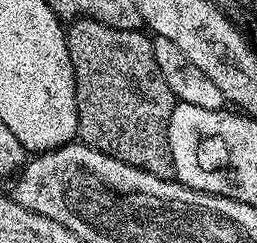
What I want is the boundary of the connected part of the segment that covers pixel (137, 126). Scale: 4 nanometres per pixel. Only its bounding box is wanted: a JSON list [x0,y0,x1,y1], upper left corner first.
[71,21,177,182]

